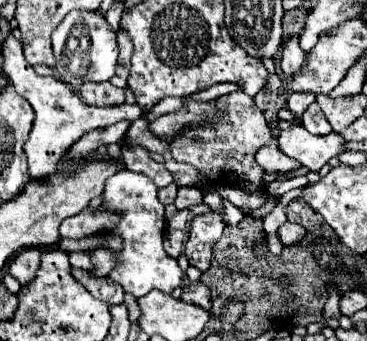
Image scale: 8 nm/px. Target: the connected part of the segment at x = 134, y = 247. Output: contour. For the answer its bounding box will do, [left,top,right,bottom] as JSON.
[103,169,185,297]

